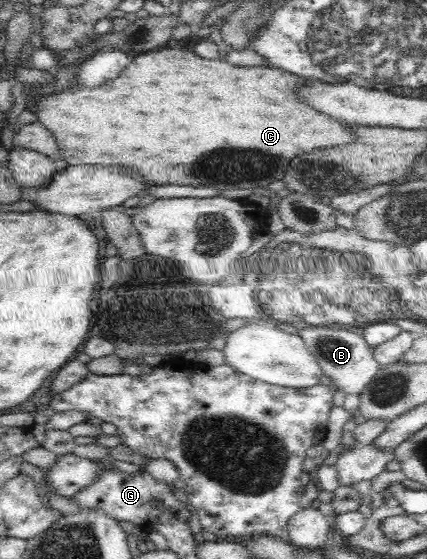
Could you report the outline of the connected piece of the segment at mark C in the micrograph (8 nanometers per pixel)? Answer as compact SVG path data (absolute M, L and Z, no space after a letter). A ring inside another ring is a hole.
M171 44L158 50L138 55L132 59L132 63L118 75L118 79L102 83L102 87L80 87L70 85L64 93L56 95L41 95L36 101L36 115L38 122L46 127L54 135L59 147L60 155L69 165L100 165L118 166L123 165L133 169L133 174L138 179L155 183L155 185L191 185L192 187L215 187L216 189L258 189L266 187L272 181L282 180L285 173L284 159L292 159L294 155L306 155L313 149L329 148L332 146L350 143L355 140L355 135L347 129L346 123L340 122L330 116L322 114L296 93L305 84L305 78L274 68L272 66L236 66L229 64L226 60L202 59L194 54L191 48L182 49Z

